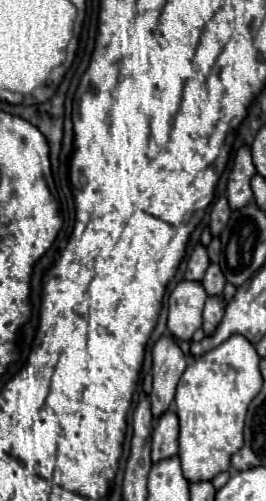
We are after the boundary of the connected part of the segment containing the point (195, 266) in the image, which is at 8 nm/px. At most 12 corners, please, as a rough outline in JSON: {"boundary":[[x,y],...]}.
{"boundary":[[202,243],[194,247],[186,279],[200,281],[210,261]]}

